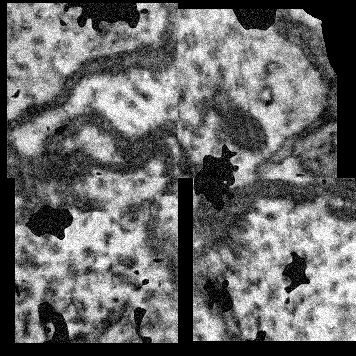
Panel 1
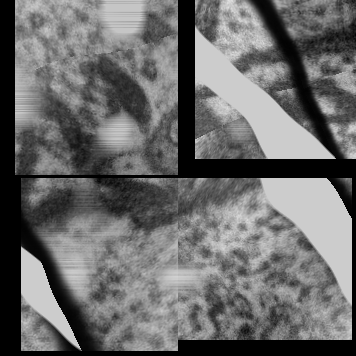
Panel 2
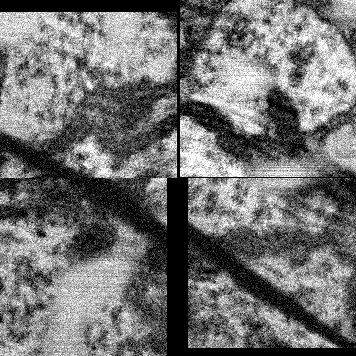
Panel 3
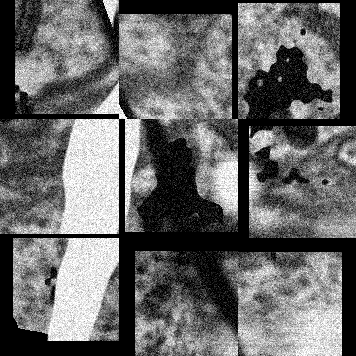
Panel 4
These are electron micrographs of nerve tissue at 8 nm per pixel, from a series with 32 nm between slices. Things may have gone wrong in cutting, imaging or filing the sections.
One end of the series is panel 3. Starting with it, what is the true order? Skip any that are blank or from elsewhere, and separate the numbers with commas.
3, 4, 1, 2

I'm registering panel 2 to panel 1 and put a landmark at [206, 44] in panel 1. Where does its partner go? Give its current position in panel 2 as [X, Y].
[54, 24]

